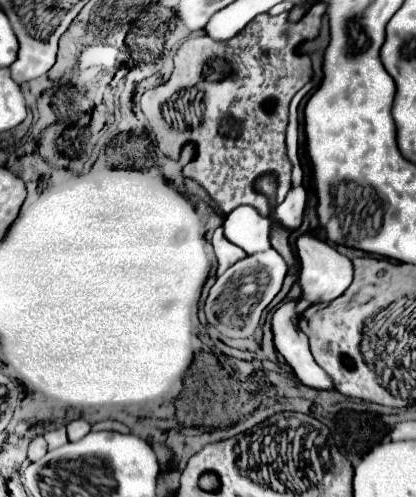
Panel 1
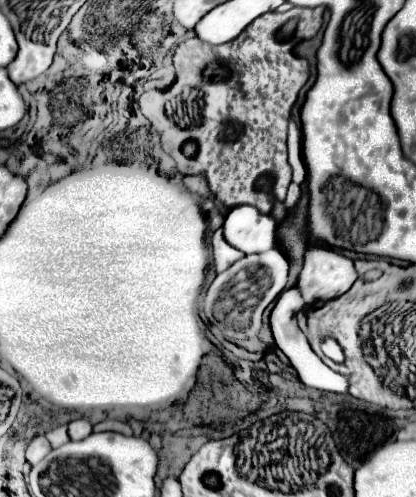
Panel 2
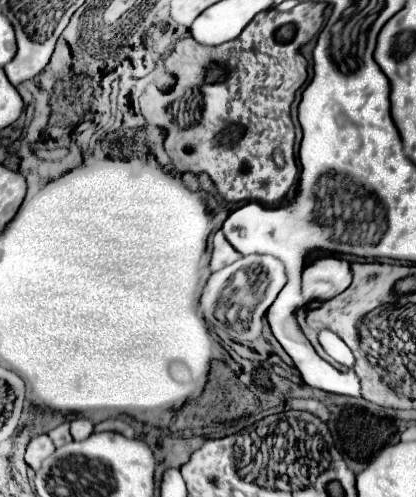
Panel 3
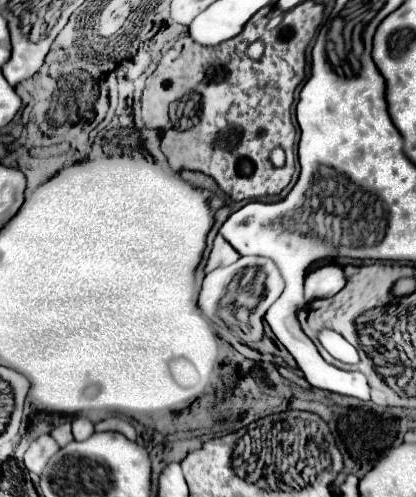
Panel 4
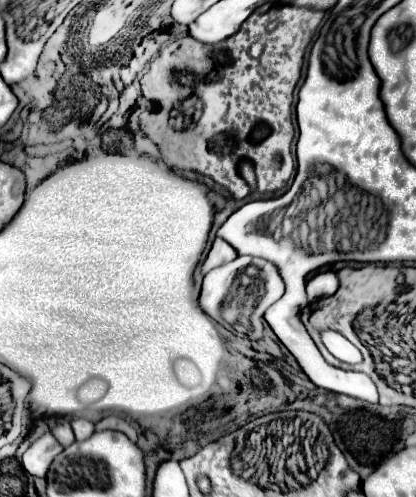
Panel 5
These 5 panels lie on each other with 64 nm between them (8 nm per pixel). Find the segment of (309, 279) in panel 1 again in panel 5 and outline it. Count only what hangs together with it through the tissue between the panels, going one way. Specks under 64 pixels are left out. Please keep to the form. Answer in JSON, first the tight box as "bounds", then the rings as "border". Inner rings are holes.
{"bounds":[306,272,338,302],"border":[[[320,272],[306,284],[306,292],[308,292],[310,302],[332,296],[336,290],[338,290],[338,278],[334,272]]]}

